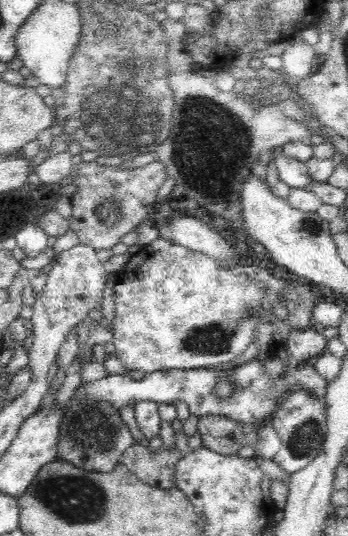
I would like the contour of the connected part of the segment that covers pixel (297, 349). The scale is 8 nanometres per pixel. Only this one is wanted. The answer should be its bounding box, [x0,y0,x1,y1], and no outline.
[286,325,328,361]

